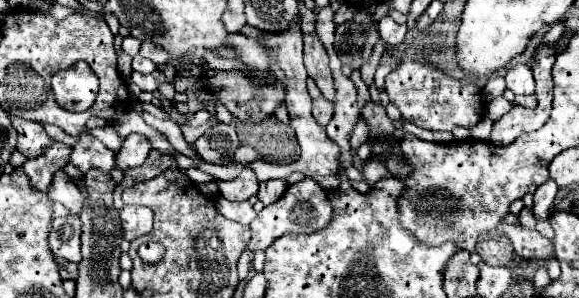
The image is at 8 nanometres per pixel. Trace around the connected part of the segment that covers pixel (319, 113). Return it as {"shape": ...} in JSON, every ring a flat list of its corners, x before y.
{"shape":[[325,97,313,99,313,117,315,117,315,121,319,125,325,127,331,121,331,117,333,117,333,103,327,101]]}

